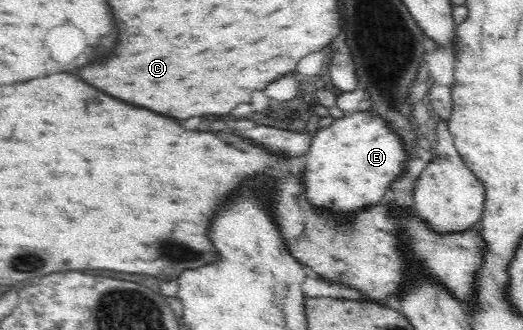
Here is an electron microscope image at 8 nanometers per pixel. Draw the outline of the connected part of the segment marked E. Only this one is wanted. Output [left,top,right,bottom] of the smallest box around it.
[305,112,408,215]

